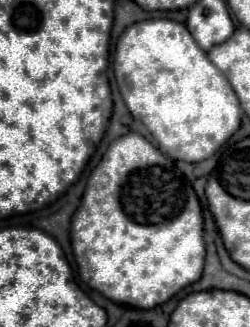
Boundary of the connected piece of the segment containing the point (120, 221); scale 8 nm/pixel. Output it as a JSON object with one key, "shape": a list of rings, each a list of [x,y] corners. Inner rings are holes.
{"shape":[[[136,132],[124,134],[108,146],[102,162],[88,178],[82,204],[72,216],[70,228],[72,248],[82,282],[112,302],[142,310],[150,310],[168,302],[182,288],[200,280],[204,268],[202,232],[202,210],[192,184],[182,176],[168,156],[164,156]]]}

